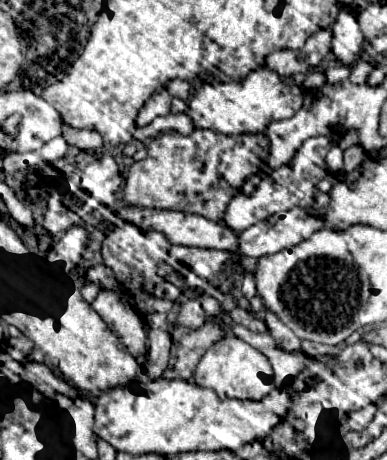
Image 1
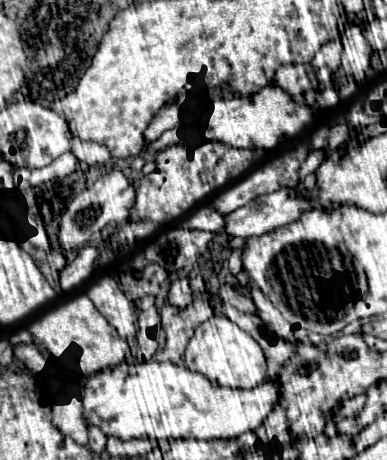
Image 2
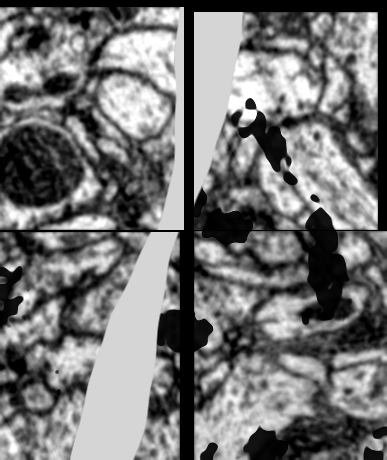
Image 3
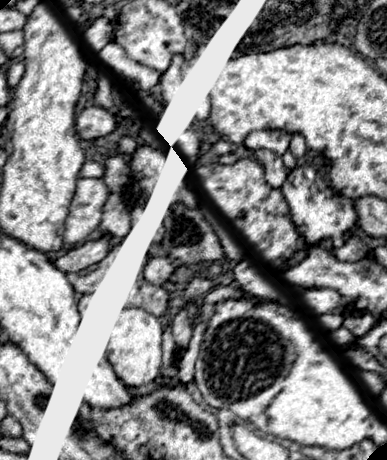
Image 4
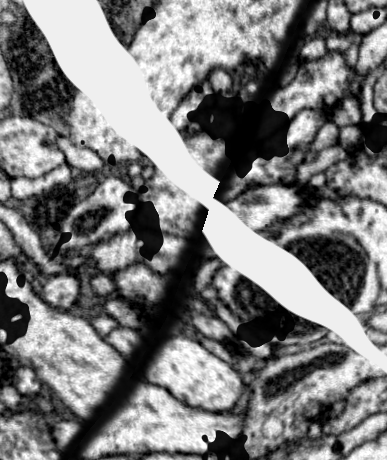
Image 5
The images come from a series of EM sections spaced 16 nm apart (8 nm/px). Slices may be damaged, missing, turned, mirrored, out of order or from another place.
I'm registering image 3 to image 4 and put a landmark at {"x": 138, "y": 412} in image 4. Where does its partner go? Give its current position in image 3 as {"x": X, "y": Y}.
{"x": 84, "y": 61}

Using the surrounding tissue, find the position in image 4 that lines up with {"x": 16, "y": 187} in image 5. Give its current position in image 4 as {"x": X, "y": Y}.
{"x": 108, "y": 50}

